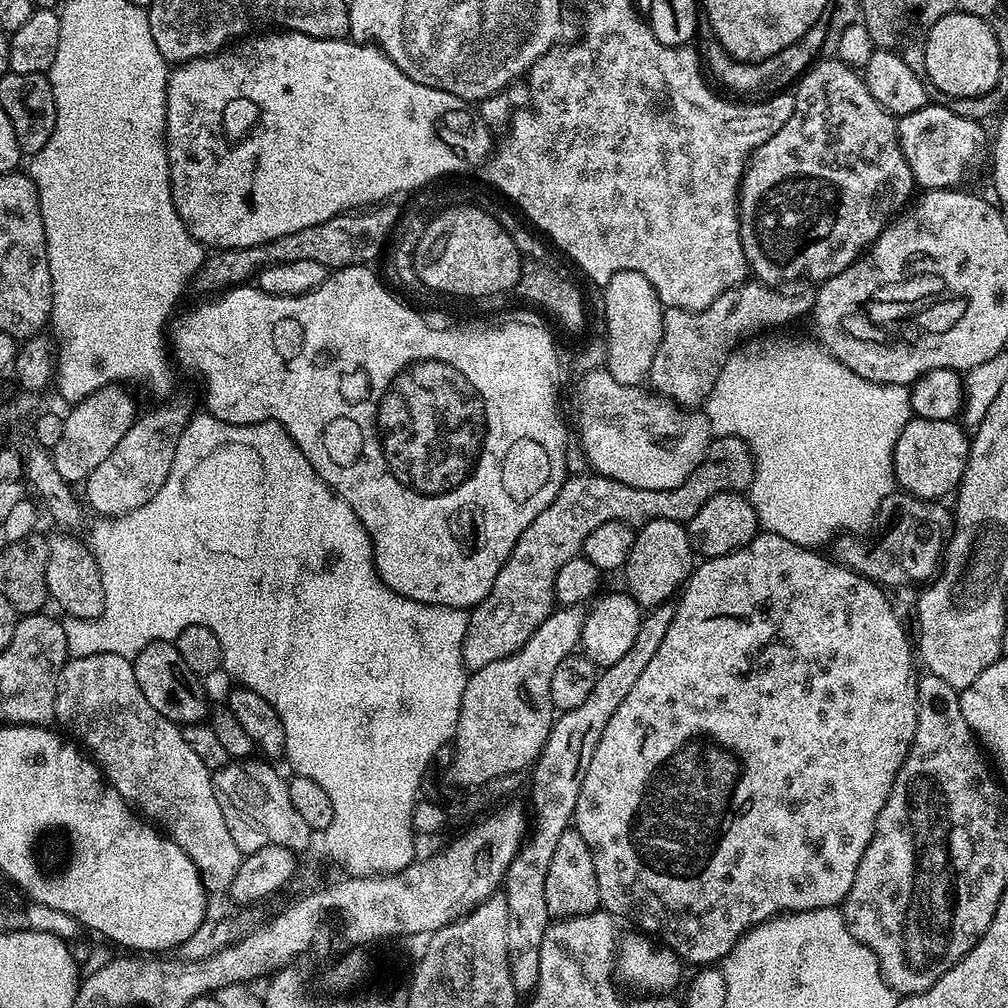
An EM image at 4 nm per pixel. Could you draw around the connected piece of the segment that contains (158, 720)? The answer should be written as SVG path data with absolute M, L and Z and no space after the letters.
M109 652L69 659L60 675L60 684L56 687L55 719L68 724L69 730L77 736L75 739L90 753L113 790L191 858L200 872L200 881L204 883L205 889L209 893L227 893L230 882L234 882L234 876L238 874L242 854L238 846L234 846L234 838L230 838L230 826L226 826L226 818L222 818L222 806L218 806L212 785L212 772L202 762L202 758L190 750L181 725L167 720L158 714L158 710L154 710L154 706L150 706L150 702L146 702L146 694L138 690L138 678L134 678L132 660Z

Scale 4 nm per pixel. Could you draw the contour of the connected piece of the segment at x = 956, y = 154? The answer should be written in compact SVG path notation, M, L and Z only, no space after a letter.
M929 102L923 108L914 110L910 114L899 117L896 133L900 139L902 152L906 158L906 162L912 171L912 179L917 185L921 184L921 189L931 190L934 188L956 188L959 185L959 180L968 172L968 167L972 164L972 159L979 154L980 151L985 151L984 132L979 123L965 116L954 114L954 110L950 110L947 103L935 104Z

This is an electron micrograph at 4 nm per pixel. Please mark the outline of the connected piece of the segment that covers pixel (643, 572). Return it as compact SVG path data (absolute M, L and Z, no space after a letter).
M651 520L649 524L639 525L634 538L634 550L630 550L622 577L628 583L628 595L636 599L641 609L647 610L669 603L683 589L688 577L692 575L693 567L694 553L687 527L669 520Z

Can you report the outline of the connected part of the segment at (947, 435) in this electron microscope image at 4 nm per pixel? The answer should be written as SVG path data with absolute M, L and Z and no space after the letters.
M912 418L901 427L898 434L898 442L894 446L894 474L896 475L897 485L903 491L909 492L912 496L917 496L923 500L943 501L944 495L955 493L964 467L968 461L969 437L964 436L964 432L959 428L956 420L921 420Z

